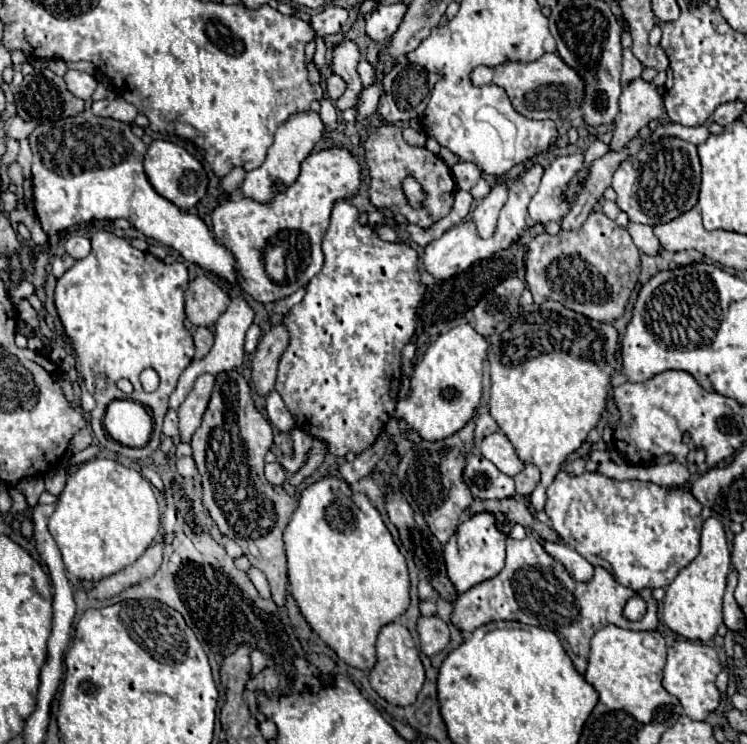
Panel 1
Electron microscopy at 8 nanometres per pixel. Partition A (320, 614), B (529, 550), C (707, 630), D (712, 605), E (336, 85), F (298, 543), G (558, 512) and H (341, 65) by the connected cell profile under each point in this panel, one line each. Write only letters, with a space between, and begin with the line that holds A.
A F
B
C D
E
G
H

